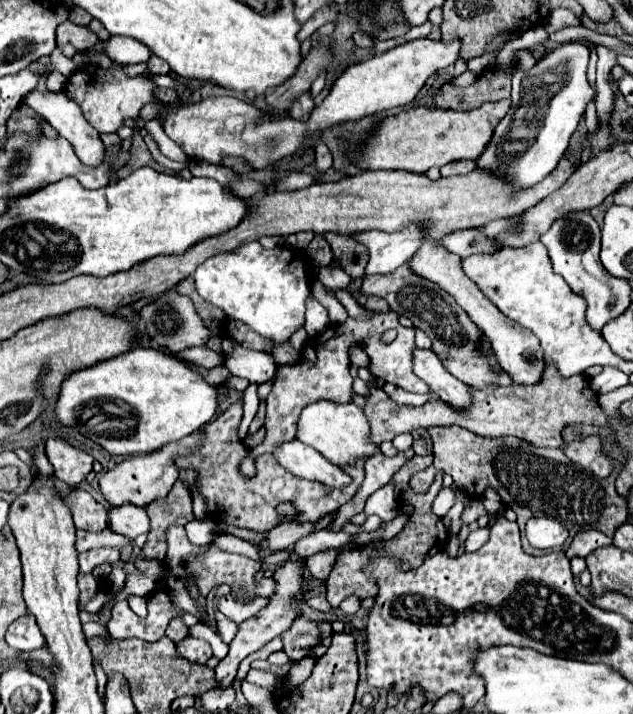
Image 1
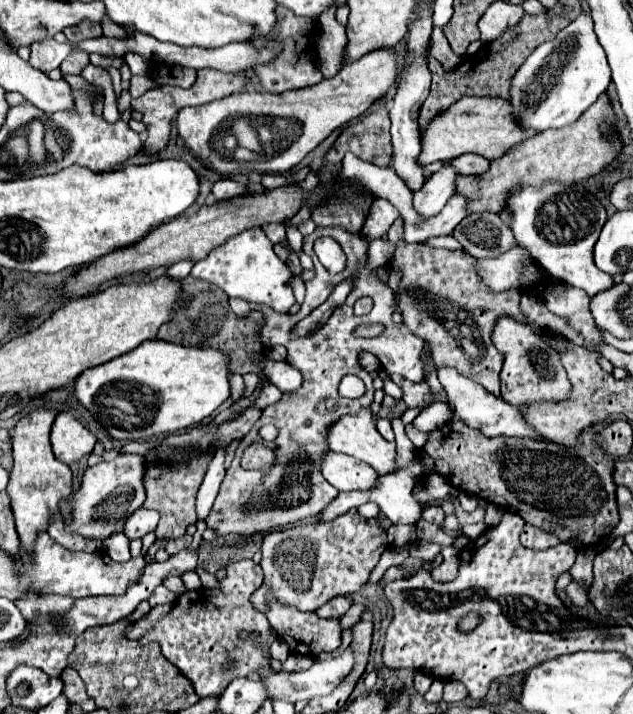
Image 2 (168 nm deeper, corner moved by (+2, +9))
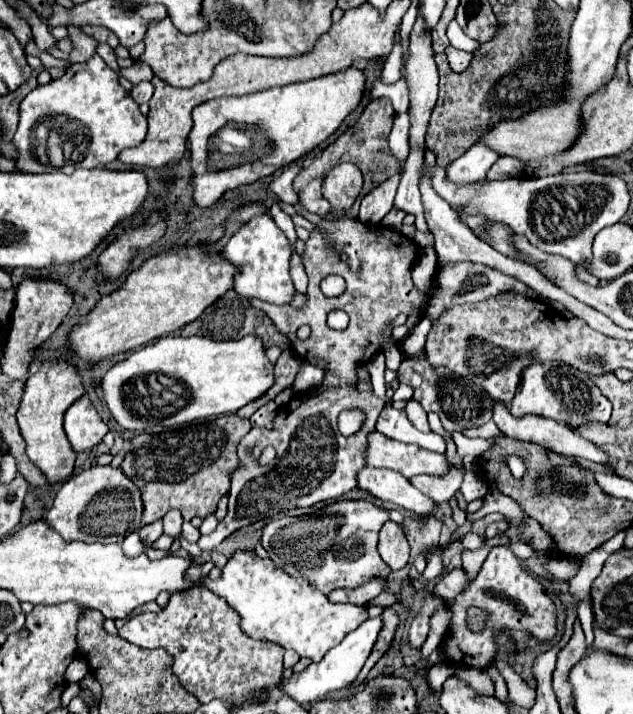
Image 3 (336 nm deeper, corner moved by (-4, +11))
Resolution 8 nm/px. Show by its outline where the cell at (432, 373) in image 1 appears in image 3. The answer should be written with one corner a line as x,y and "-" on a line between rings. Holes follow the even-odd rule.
496,402
496,412
494,412
494,422
496,426
508,436
508,438
516,438
516,440
526,440
526,442
534,442
534,444
540,444
540,446
546,446
546,448
552,448
554,452
558,454
564,454
564,456
576,456
576,458
584,458
584,460
592,460
596,464
602,464
606,466
612,474
616,474
616,470
610,466
610,460
608,460
608,454
598,448
594,442
582,438
578,434
576,428
570,428
570,426
564,426
556,420
548,420
548,418
536,418
536,416
522,416
522,418
514,418
508,408
500,402

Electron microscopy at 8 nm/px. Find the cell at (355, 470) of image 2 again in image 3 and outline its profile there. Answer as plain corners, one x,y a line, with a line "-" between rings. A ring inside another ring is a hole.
362,468
358,476
358,486
370,492
374,498
390,502
390,506
400,506
402,510
412,512
418,518
436,516
440,508
432,498
416,490
408,482
408,478
386,468

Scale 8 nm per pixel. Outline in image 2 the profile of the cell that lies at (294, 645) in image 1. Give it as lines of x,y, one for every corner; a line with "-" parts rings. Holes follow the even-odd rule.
336,596
336,598
332,598
330,602
326,602
324,606
320,606
318,610
316,610
316,614
320,616
320,618
340,618
348,608
350,608
350,600
346,600
346,598
342,598
342,596

